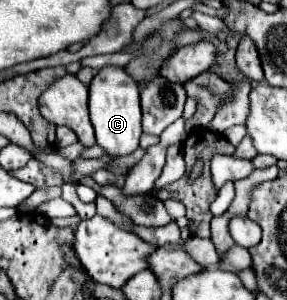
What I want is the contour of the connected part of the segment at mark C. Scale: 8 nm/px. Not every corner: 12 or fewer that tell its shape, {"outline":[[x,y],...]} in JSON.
{"outline":[[107,65],[89,85],[97,145],[139,147],[139,85]]}

